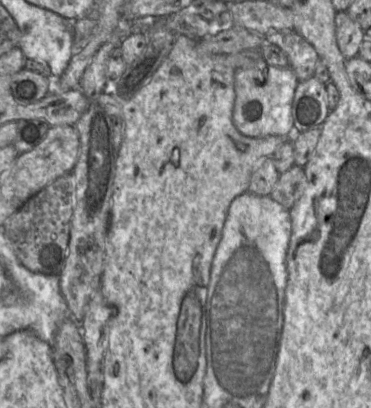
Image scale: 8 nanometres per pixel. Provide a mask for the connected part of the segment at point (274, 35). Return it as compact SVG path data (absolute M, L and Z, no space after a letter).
M294 29L270 31L265 40L285 52L299 82L314 76L319 55L314 46Z

